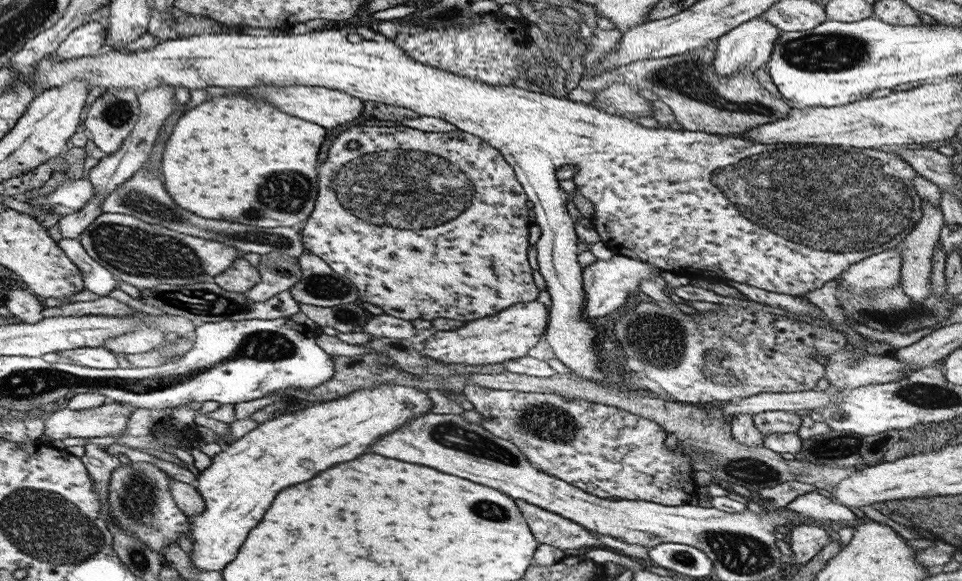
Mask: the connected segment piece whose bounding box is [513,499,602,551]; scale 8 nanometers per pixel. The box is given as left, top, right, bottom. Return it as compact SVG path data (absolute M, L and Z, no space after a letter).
M513 499L519 508L529 533L537 543L547 544L562 551L567 548L590 549L602 547L579 524L551 511L543 510L521 499Z

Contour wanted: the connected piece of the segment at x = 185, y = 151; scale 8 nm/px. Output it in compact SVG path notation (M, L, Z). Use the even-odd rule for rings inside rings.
M219 96L185 112L173 126L163 152L161 176L171 200L191 214L209 220L227 220L259 228L291 227L303 222L312 211L317 195L315 160L326 129L318 124L287 116L247 98Z

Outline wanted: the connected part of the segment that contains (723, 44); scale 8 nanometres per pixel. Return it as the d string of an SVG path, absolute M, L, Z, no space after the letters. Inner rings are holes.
M756 17L738 24L735 28L718 36L716 38L717 49L712 59L715 74L721 76L721 78L725 78L731 72L737 72L741 68L747 68L747 70L754 72L761 65L766 65L766 61L770 58L771 48L775 43L775 39L779 37L779 32L779 28L771 26L763 18Z

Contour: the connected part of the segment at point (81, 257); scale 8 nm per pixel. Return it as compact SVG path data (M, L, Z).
M61 238L57 241L57 246L81 272L81 280L83 280L85 290L103 297L107 296L114 288L117 288L117 280L111 272L97 264L83 250L79 238Z

